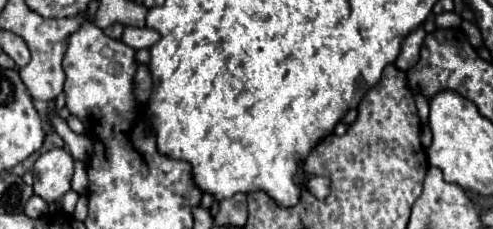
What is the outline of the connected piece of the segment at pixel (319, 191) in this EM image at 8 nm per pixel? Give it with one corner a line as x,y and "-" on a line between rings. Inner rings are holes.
311,177
307,181
307,187
309,187
309,191
313,191
313,195
323,199
329,193
329,179
325,179
325,177

